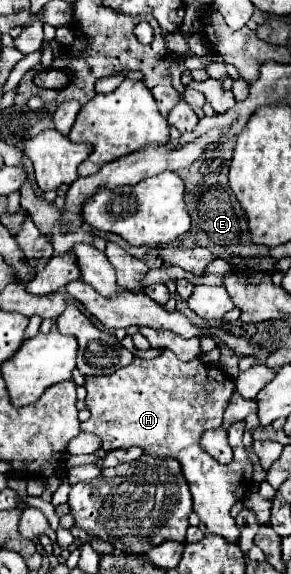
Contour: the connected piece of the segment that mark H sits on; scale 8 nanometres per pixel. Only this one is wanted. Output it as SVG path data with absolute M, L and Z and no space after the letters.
M164 348L160 356L150 360L134 358L132 364L110 376L88 376L84 388L88 392L86 404L92 412L92 416L82 422L84 432L98 434L104 450L140 446L150 456L178 460L194 498L194 512L200 516L206 532L224 536L228 542L238 542L240 532L230 510L238 500L246 498L252 488L254 470L244 454L244 420L228 428L230 446L234 450L230 464L210 460L210 454L200 448L202 432L222 424L224 410L236 390L234 380L218 366L208 366L198 358L182 362L172 350Z

